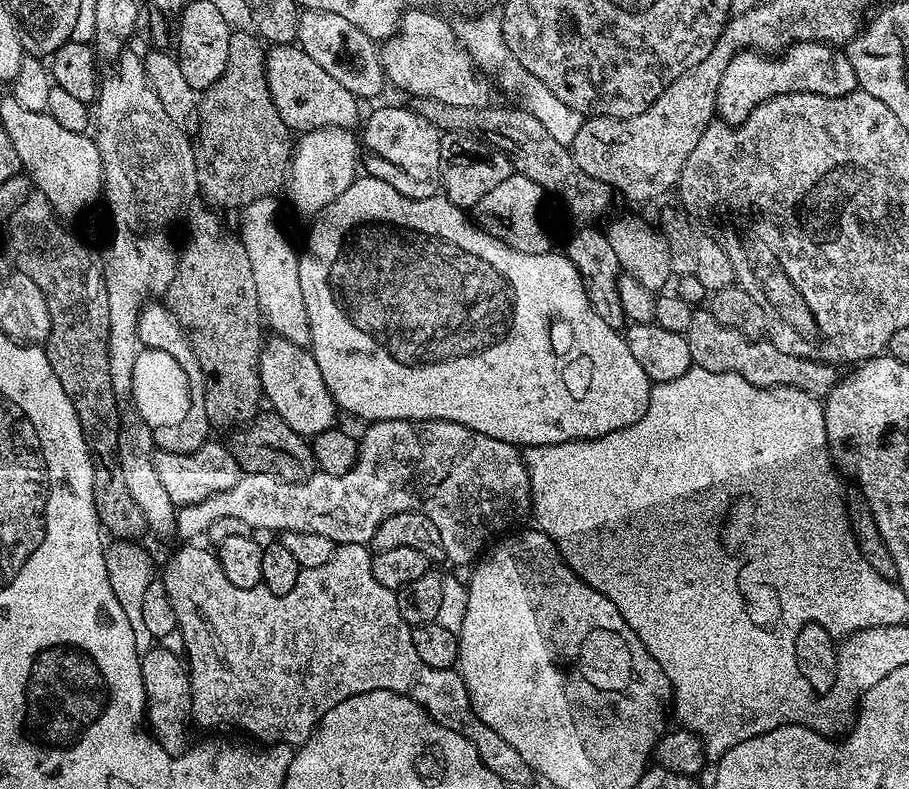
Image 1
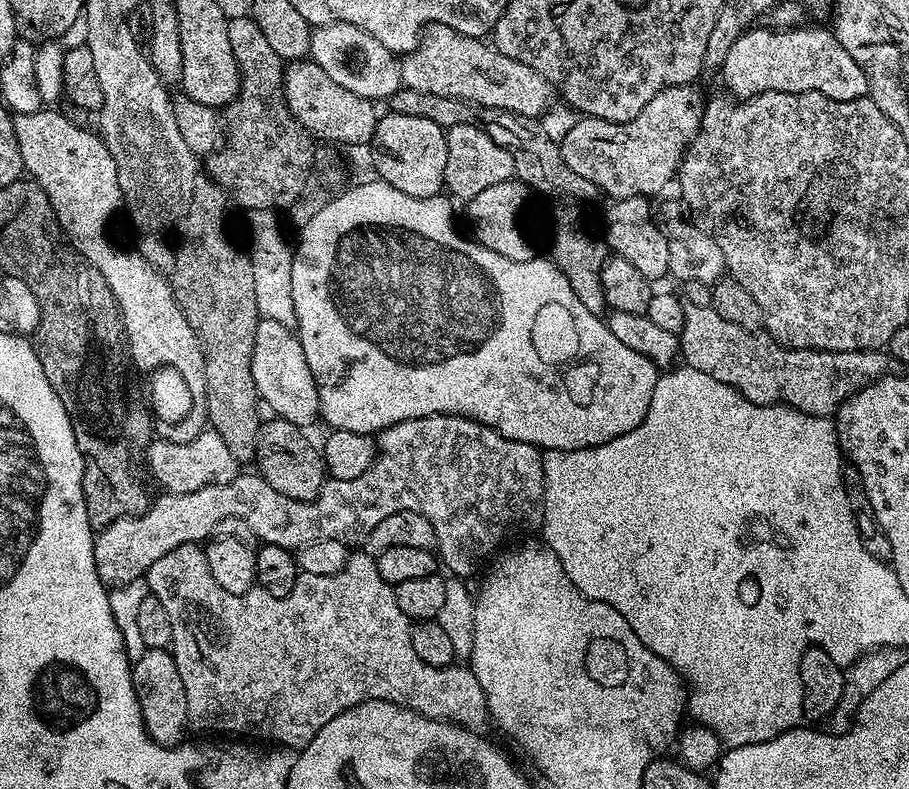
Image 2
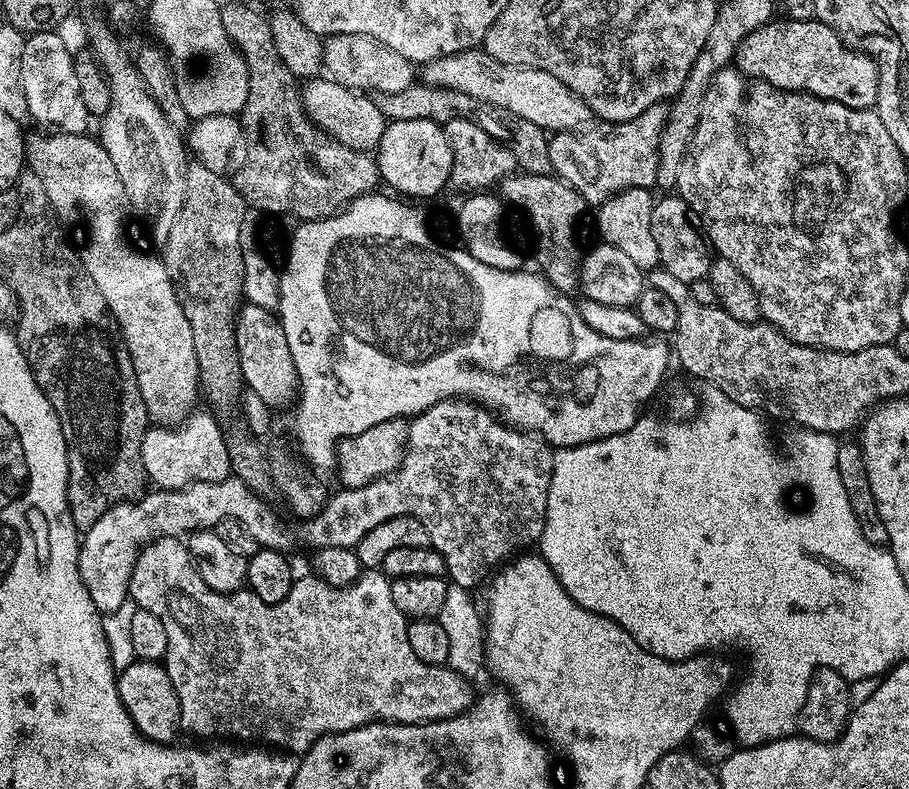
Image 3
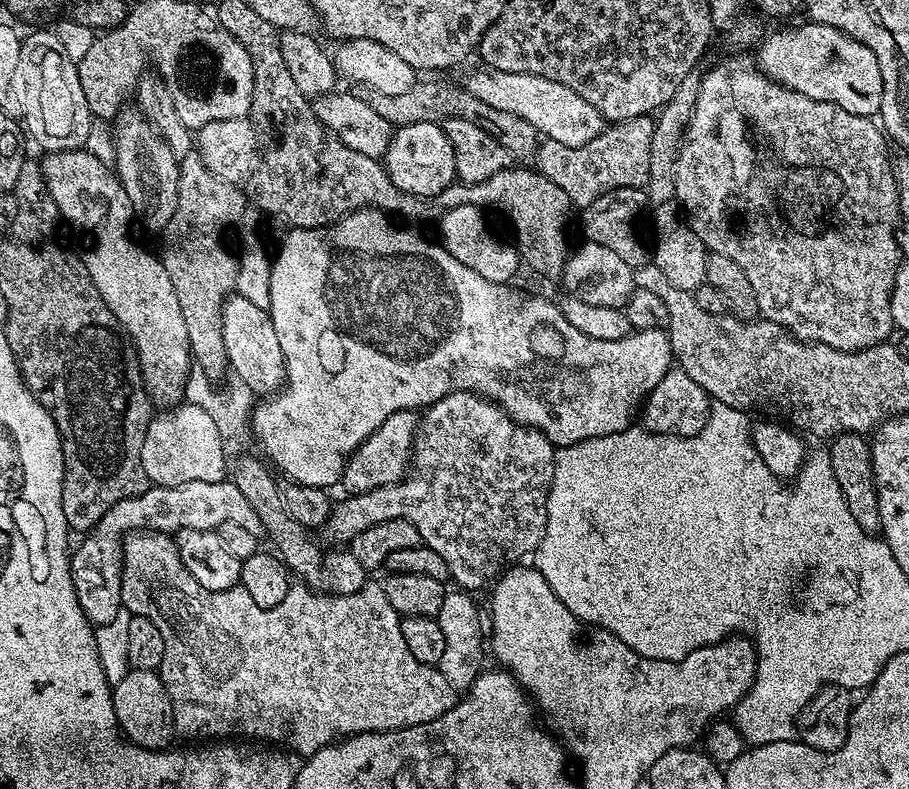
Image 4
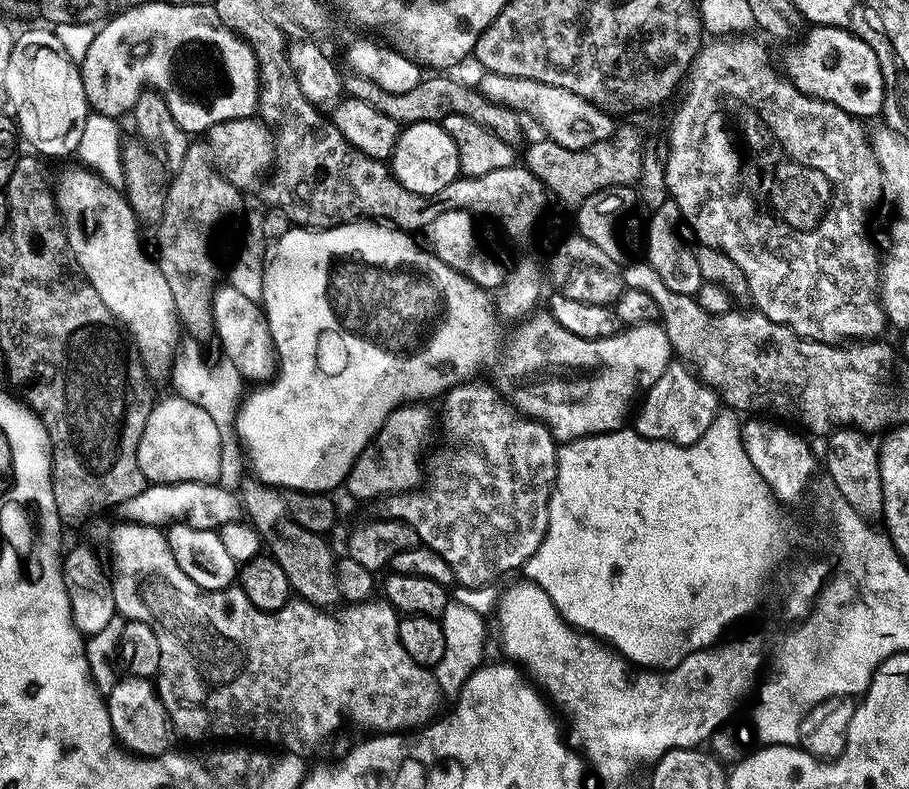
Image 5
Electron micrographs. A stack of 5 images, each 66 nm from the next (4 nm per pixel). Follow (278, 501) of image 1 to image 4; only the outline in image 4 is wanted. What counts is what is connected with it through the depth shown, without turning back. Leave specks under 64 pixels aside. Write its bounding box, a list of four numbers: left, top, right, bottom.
[69,391,556,622]

